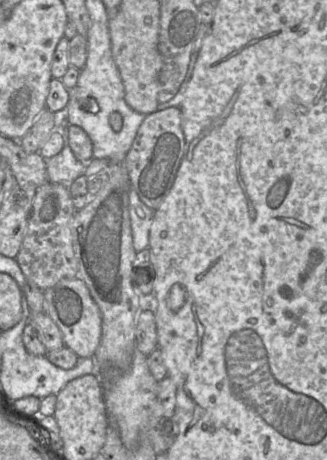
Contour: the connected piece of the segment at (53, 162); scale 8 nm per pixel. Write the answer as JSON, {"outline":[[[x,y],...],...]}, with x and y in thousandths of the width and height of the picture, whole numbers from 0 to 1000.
{"outline":[[[208,313],[174,337],[138,346],[150,396],[187,398],[208,407],[248,380],[257,380],[263,354],[226,339]]]}

